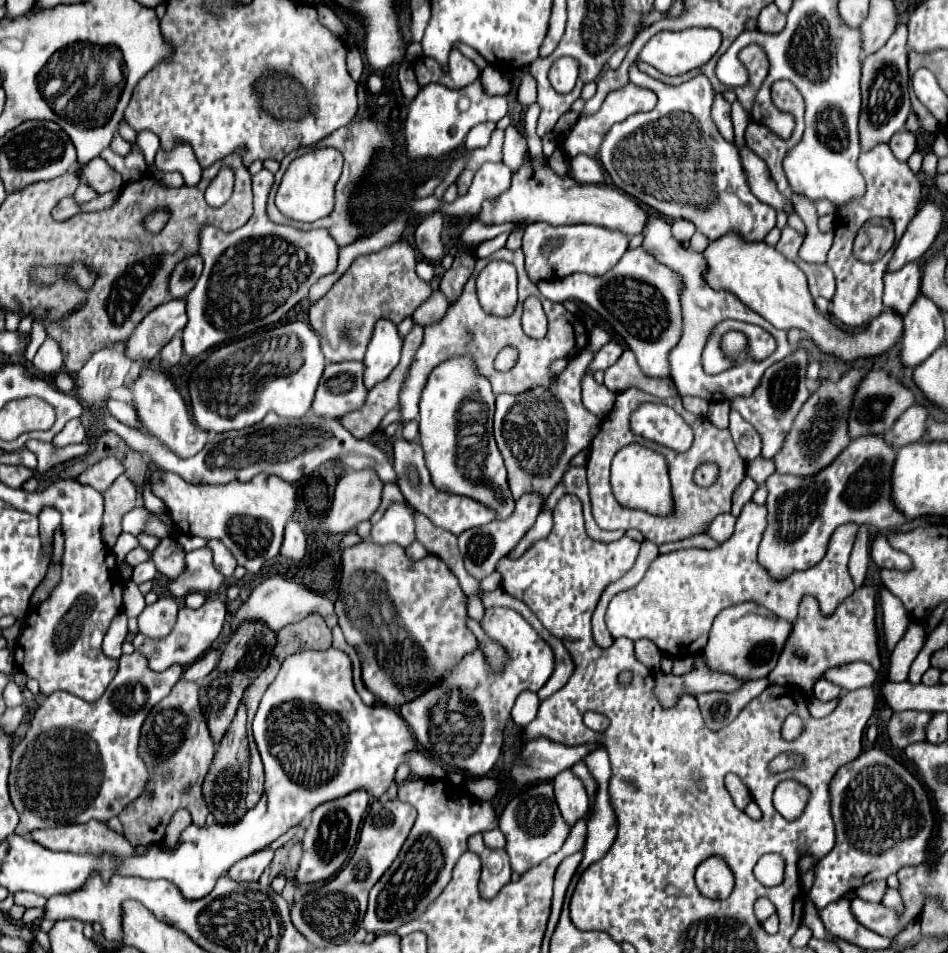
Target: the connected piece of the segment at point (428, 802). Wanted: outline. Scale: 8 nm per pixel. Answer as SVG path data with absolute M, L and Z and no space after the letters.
M406 780L398 786L398 798L412 804L418 810L418 818L398 858L370 890L368 912L362 922L368 932L396 932L402 924L422 916L450 882L450 872L456 860L468 850L468 836L498 826L490 802L474 798L466 788L454 786L448 780Z

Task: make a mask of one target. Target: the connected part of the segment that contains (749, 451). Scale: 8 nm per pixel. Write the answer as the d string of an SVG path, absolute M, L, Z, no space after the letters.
M732 412L732 416L730 416L730 434L734 438L734 444L736 444L738 454L746 462L750 462L756 456L760 456L762 438L758 436L758 432L754 432L752 424L748 424L738 412Z

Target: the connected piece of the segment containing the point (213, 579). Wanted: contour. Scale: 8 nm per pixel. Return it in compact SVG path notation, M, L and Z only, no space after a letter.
M208 548L192 550L186 554L186 568L178 578L168 584L172 596L182 598L192 592L214 594L226 584L226 578L214 568L212 554Z

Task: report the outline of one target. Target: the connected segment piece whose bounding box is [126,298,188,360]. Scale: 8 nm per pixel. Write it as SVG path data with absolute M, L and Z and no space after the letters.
M174 298L154 308L134 330L126 354L132 360L152 360L170 338L186 326L186 302Z

